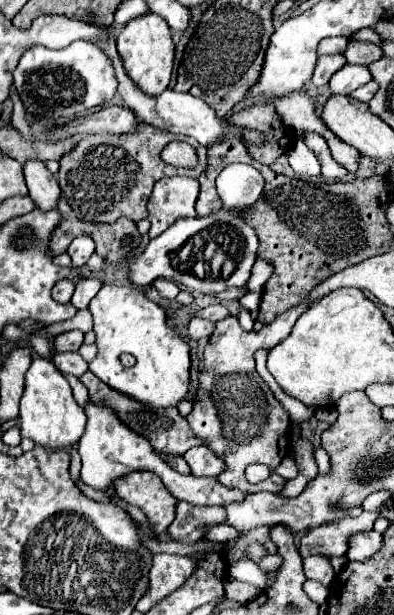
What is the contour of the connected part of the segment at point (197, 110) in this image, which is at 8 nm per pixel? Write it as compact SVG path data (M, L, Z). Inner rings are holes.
M90 16L88 22L94 24L94 26L98 26L98 28L102 28L102 30L106 30L106 36L104 36L104 38L98 38L96 44L98 44L98 48L100 48L102 52L106 52L106 54L110 56L110 60L112 60L112 64L114 64L114 74L116 74L116 78L118 78L118 94L124 98L126 108L130 108L142 122L152 124L154 128L160 128L160 130L166 130L166 132L172 132L172 134L186 134L186 136L192 136L192 138L196 138L202 146L208 146L208 144L212 144L214 140L220 140L226 132L234 132L236 136L244 136L244 138L250 140L252 144L262 144L264 136L262 136L260 132L254 132L254 130L248 130L248 128L236 128L236 126L228 124L226 120L220 120L220 118L216 116L216 112L214 112L202 98L196 98L196 96L184 94L184 92L176 92L176 90L172 90L172 88L166 88L166 90L164 90L162 94L158 94L158 96L150 96L150 94L142 92L142 90L136 86L136 82L126 74L126 70L124 70L124 66L122 66L122 60L120 60L120 56L118 56L118 52L116 52L116 32L114 32L114 28L96 22L94 16Z

